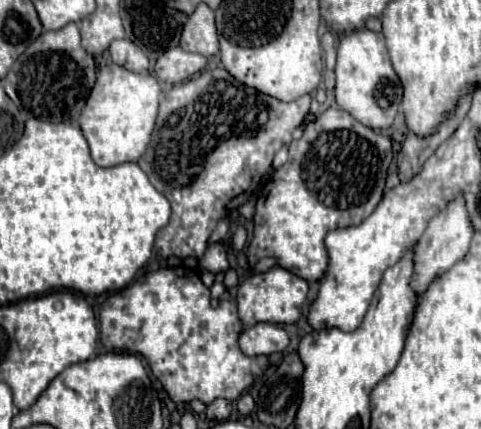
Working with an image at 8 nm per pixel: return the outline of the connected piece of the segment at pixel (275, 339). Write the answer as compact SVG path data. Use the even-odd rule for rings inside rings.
M255 324L239 336L239 346L247 356L283 352L289 346L289 334L283 326Z

